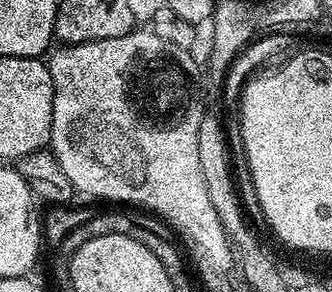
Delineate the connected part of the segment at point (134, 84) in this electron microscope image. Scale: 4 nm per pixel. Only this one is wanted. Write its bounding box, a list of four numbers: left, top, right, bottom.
[46,29,230,263]

